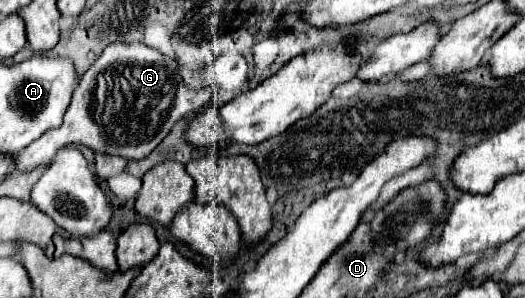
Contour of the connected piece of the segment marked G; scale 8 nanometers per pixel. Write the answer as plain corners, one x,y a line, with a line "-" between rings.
142,43
108,45
94,65
80,77
72,103
64,115
64,123
16,153
16,171
50,163
54,153
68,143
82,143
96,153
144,159
162,143
176,121
206,105
188,103
188,87
182,81
178,67
180,65
174,57
152,47
144,47

